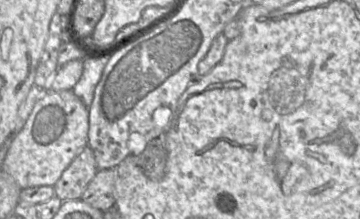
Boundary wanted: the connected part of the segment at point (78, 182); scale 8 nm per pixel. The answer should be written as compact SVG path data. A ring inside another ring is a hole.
M89 147L84 148L55 184L56 197L62 201L81 200L98 171L93 151Z

